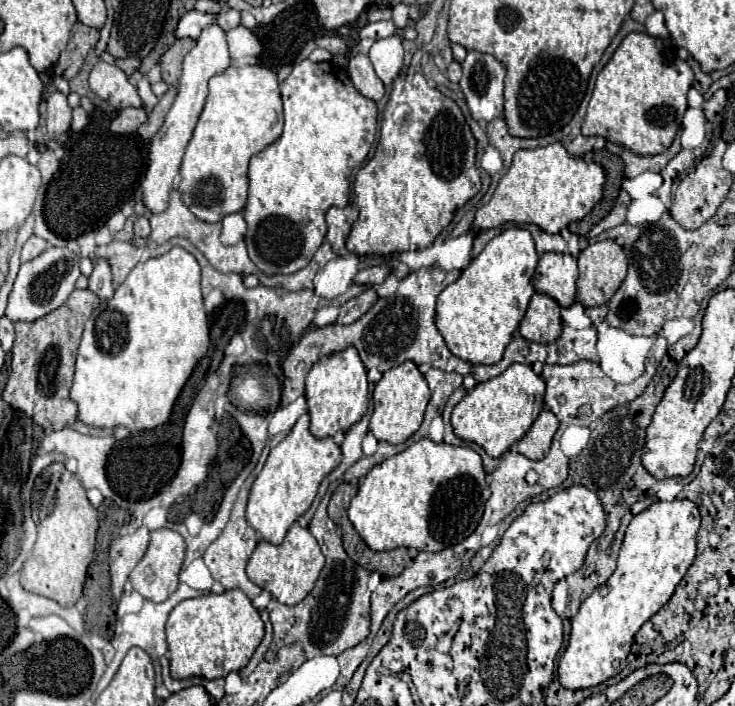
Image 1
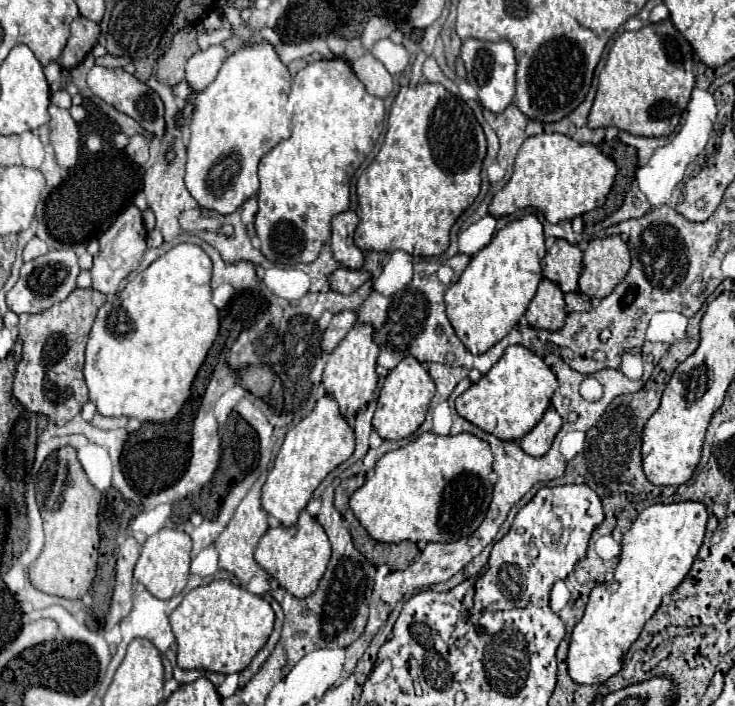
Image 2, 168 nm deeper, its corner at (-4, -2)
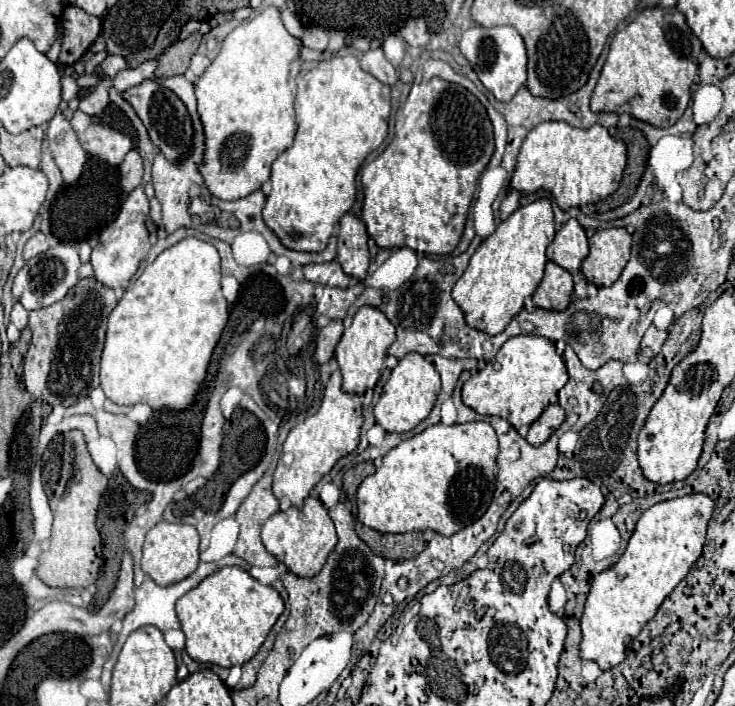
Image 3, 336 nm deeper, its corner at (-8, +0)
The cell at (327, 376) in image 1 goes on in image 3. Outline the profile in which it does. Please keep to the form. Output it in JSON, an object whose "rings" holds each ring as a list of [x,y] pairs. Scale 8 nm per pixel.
{"rings":[[[360,307],[358,309],[352,325],[344,331],[344,335],[338,341],[336,351],[334,351],[340,375],[344,379],[344,383],[342,383],[344,393],[364,395],[368,389],[372,389],[378,383],[382,369],[384,369],[386,351],[394,343],[394,339],[396,339],[394,325],[386,319],[386,315],[382,311],[378,311],[376,307]]]}

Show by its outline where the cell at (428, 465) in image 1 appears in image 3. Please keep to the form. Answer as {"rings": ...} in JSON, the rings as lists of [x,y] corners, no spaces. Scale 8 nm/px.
{"rings":[[[486,421],[432,425],[390,449],[374,475],[358,487],[358,519],[382,533],[432,529],[444,537],[472,525],[492,503],[496,489],[496,431]]]}

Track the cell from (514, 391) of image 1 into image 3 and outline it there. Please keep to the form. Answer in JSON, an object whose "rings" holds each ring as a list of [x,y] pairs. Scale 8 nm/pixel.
{"rings":[[[516,335],[502,345],[498,355],[488,361],[482,371],[474,373],[462,385],[462,401],[480,415],[502,417],[510,421],[514,429],[520,429],[522,425],[532,425],[544,413],[566,381],[568,373],[564,361],[556,353],[552,341],[544,337]]]}

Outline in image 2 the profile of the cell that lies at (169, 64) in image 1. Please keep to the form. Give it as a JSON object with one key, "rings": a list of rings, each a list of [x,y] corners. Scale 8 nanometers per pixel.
{"rings":[[[188,25],[176,33],[170,49],[158,59],[156,79],[170,87],[184,81],[184,65],[196,51],[198,51],[196,33],[194,27]]]}

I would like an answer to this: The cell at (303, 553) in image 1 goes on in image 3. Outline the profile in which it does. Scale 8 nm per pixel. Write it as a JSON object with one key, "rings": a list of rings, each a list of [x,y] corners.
{"rings":[[[308,497],[302,509],[290,507],[288,511],[272,515],[262,527],[262,543],[266,551],[278,559],[278,563],[288,567],[290,573],[302,579],[312,579],[320,573],[336,545],[336,529],[322,501],[316,497]]]}

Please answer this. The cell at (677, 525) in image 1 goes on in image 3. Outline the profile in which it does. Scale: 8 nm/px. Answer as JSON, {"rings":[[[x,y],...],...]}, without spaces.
{"rings":[[[696,493],[656,503],[640,515],[618,563],[596,575],[592,581],[580,621],[582,661],[594,661],[602,671],[608,671],[626,659],[628,641],[642,631],[642,627],[656,615],[660,603],[700,559],[712,511],[714,501],[708,495]]]}

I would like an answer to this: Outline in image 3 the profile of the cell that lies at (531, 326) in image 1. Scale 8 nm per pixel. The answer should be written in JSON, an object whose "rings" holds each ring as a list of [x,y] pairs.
{"rings":[[[548,261],[544,279],[538,285],[532,301],[536,307],[546,311],[564,311],[572,301],[572,287],[572,275],[556,263]]]}

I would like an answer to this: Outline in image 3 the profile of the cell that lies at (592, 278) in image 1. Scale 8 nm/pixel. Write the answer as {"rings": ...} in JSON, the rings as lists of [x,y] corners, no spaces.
{"rings":[[[600,229],[590,239],[590,255],[582,263],[582,273],[596,287],[610,287],[630,259],[632,237],[626,229]]]}

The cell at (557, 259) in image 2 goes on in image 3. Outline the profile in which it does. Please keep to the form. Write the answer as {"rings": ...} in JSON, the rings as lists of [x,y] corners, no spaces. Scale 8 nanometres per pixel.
{"rings":[[[570,219],[556,231],[556,237],[546,251],[546,257],[548,261],[564,267],[572,275],[580,271],[582,261],[588,257],[588,239],[576,219]]]}

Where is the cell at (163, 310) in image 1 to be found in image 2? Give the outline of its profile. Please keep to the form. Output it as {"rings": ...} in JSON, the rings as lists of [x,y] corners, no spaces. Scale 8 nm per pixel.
{"rings":[[[180,243],[166,255],[158,257],[146,271],[140,271],[132,281],[126,283],[126,287],[122,281],[118,293],[106,295],[108,303],[98,309],[84,363],[86,385],[90,389],[90,399],[98,407],[98,413],[106,417],[126,415],[140,421],[168,421],[176,417],[184,401],[187,401],[196,373],[220,329],[218,309],[210,301],[210,277],[212,261],[204,249],[192,243]]]}

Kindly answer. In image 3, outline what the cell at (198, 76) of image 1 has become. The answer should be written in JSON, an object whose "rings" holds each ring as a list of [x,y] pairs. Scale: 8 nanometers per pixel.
{"rings":[[[196,53],[196,55],[192,57],[190,69],[194,71],[194,75],[196,75],[196,77],[200,77],[200,75],[210,67],[210,63],[212,63],[212,61],[210,61],[208,57],[204,57],[204,55],[198,55],[198,53]]]}

